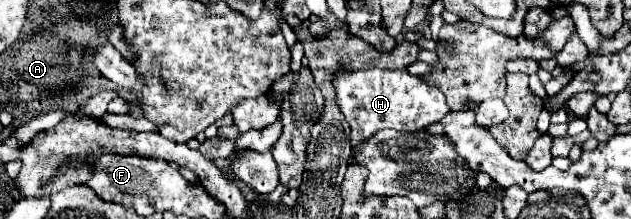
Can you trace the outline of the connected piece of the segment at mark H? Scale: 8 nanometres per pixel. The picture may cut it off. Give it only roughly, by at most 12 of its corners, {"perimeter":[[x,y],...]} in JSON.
{"perimeter":[[406,69],[342,71],[352,147],[380,129],[414,133],[448,113]]}

